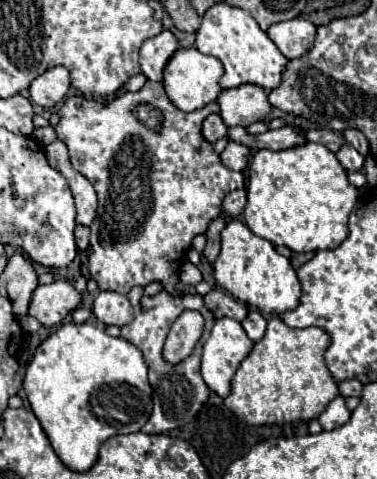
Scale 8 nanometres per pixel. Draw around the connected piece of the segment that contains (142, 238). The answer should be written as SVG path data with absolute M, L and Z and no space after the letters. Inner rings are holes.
M146 81L136 93L122 93L110 105L86 99L82 95L70 95L64 99L58 111L60 123L54 127L60 141L66 143L70 151L72 167L82 173L98 193L98 217L90 225L90 277L100 289L116 291L126 295L134 285L146 287L152 281L162 281L168 293L176 293L178 269L182 257L190 249L192 239L198 233L206 233L208 223L222 213L222 199L232 189L244 185L242 173L234 173L220 163L220 157L212 151L212 145L202 137L202 121L218 111L218 103L208 103L198 111L180 111L166 97L164 85ZM138 103L152 103L164 113L162 131L152 131L134 117L134 107Z

